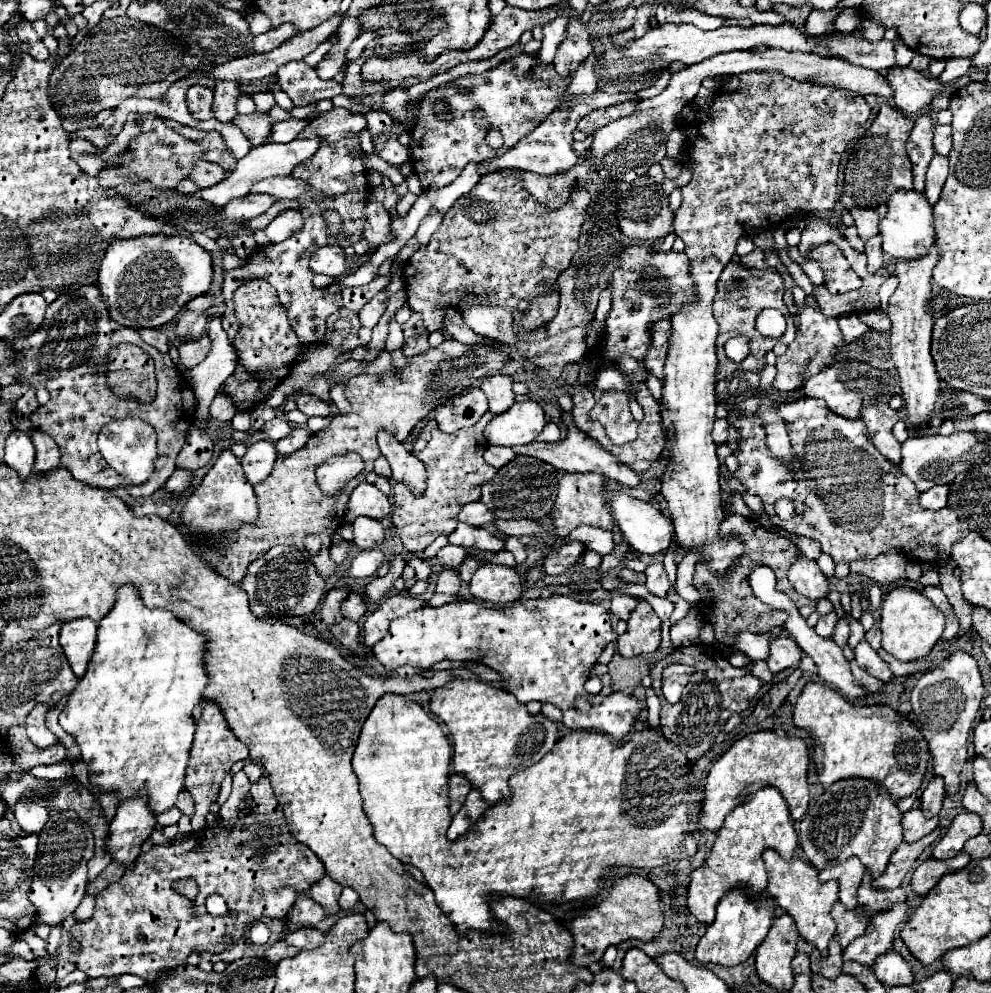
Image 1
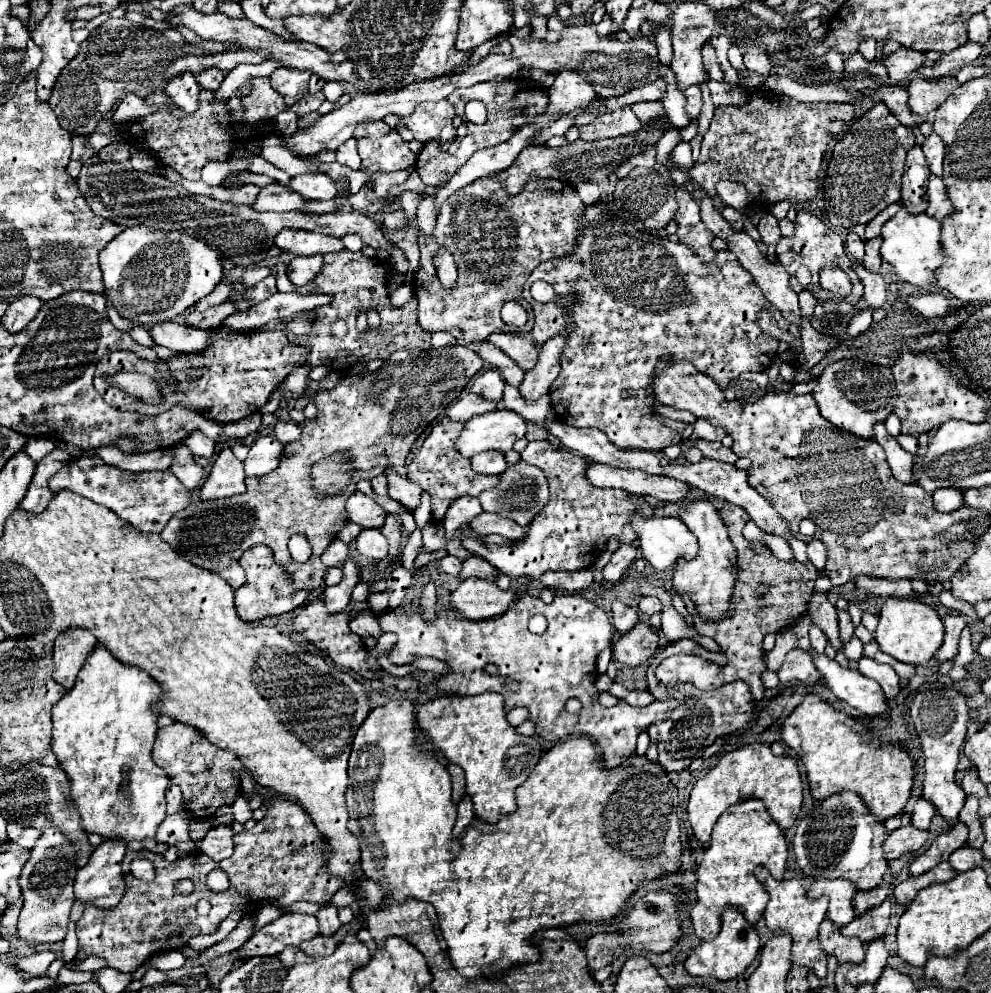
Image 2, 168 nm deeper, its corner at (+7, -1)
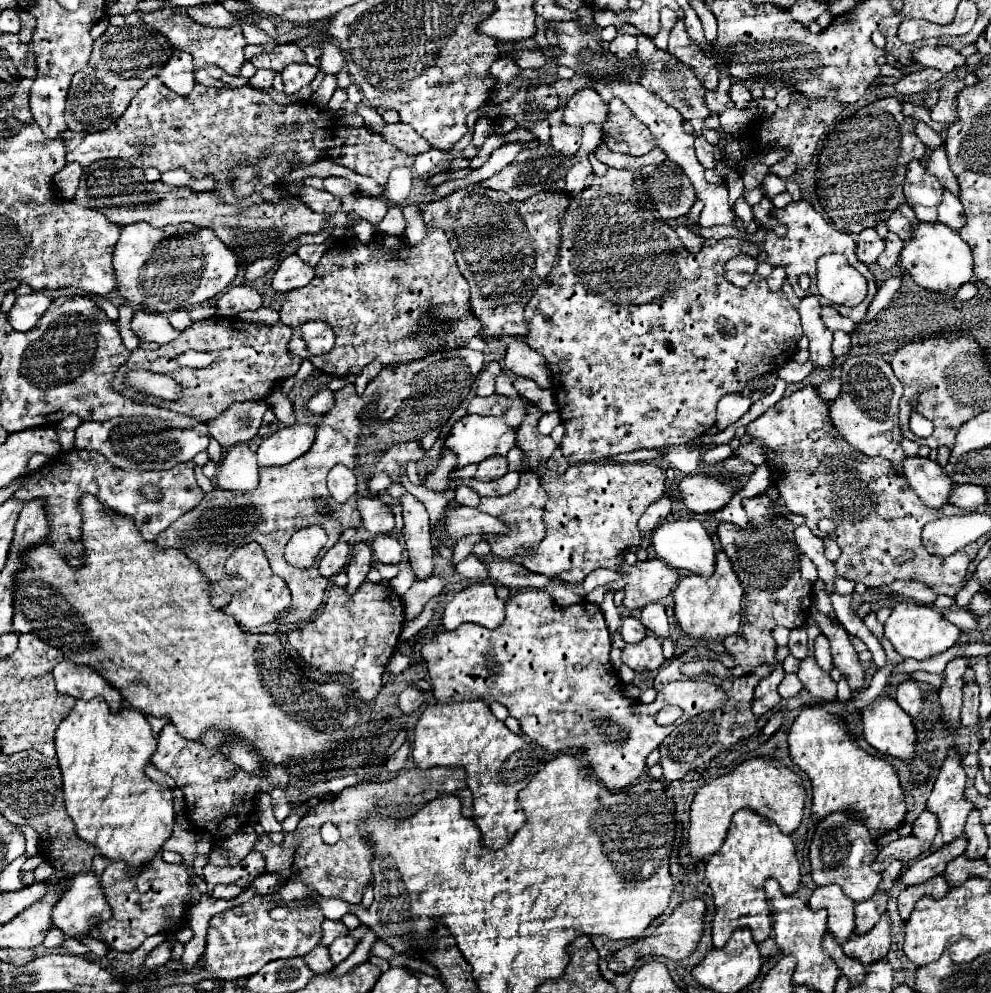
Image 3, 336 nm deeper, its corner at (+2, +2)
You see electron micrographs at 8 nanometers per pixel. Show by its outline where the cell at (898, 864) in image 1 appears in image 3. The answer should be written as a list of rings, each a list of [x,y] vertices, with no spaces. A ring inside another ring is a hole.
[[[873,895],[867,901],[855,903],[855,933],[867,933],[879,921],[887,909],[887,899],[889,897]]]

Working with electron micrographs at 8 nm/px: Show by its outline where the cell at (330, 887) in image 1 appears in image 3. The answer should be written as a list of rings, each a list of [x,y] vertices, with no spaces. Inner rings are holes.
[[[325,919],[325,921],[323,921],[323,939],[321,939],[321,943],[323,943],[323,945],[329,945],[329,943],[333,943],[333,939],[337,939],[337,937],[341,937],[341,935],[347,935],[347,933],[349,933],[349,929],[345,927],[343,921]]]

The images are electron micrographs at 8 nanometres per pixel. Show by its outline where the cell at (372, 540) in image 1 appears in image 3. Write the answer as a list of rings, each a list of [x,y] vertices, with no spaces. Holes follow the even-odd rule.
[[[377,535],[371,541],[371,551],[373,551],[373,555],[375,555],[377,561],[395,565],[395,563],[401,561],[401,551],[403,549],[401,549],[399,541],[393,535]]]

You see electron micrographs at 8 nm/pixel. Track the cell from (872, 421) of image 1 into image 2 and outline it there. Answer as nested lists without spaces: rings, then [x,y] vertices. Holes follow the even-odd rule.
[[[884,424],[876,426],[874,434],[876,434],[876,442],[886,452],[886,458],[888,458],[888,464],[890,464],[890,470],[892,470],[892,476],[898,482],[902,482],[902,484],[914,484],[916,482],[916,476],[914,476],[914,456],[910,452],[902,450],[898,446],[898,442],[892,436],[888,436]]]

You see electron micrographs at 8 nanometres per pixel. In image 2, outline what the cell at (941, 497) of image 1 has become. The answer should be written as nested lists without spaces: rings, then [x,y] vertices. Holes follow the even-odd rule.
[[[942,488],[934,492],[934,506],[940,512],[954,512],[964,506],[964,494],[956,488]]]

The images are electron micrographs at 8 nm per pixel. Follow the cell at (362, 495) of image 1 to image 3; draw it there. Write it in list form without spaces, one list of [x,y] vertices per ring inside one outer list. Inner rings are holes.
[[[359,497],[357,509],[361,513],[361,523],[373,535],[391,533],[393,531],[393,513],[391,509],[377,497]]]

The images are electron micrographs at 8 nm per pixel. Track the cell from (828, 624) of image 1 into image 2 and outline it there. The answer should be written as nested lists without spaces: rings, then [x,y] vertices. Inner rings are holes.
[[[810,626],[810,644],[812,644],[812,650],[816,652],[816,654],[822,654],[824,652],[824,648],[826,648],[826,638],[824,638],[824,632],[820,630],[820,628],[816,628],[816,626]]]

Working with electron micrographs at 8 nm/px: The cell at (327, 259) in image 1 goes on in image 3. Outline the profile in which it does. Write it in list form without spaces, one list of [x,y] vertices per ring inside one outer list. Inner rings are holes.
[[[289,255],[279,263],[271,285],[275,291],[291,291],[309,285],[313,275],[315,269],[309,267],[309,263],[299,259],[299,255]]]

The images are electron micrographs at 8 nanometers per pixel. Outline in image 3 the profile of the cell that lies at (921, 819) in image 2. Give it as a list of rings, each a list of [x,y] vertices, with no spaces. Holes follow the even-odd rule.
[[[923,811],[923,813],[917,817],[917,821],[913,823],[913,833],[915,833],[919,839],[925,839],[925,841],[933,841],[937,829],[939,829],[937,817],[935,817],[931,811]]]

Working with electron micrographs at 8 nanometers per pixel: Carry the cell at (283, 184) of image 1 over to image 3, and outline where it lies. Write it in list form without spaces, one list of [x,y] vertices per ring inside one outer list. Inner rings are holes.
[[[325,177],[323,179],[323,187],[325,191],[333,193],[335,197],[343,197],[343,195],[351,195],[351,193],[357,193],[357,185],[343,179],[343,177]]]

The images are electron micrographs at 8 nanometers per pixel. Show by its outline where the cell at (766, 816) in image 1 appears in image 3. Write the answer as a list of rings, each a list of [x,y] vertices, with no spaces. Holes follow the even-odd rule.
[[[741,809],[733,815],[723,845],[707,861],[705,875],[713,891],[715,903],[715,917],[711,921],[711,935],[715,947],[723,947],[731,933],[739,927],[749,927],[755,941],[767,939],[771,933],[771,915],[767,909],[763,881],[767,877],[777,879],[783,893],[787,895],[791,895],[801,881],[799,861],[795,857],[795,845],[791,837],[781,833],[781,829],[773,821],[749,809]]]

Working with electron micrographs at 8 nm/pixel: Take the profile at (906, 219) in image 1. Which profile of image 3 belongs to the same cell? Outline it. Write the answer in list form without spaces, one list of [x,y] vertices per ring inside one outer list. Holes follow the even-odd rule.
[[[939,221],[917,223],[911,227],[911,239],[907,239],[901,249],[901,263],[917,285],[935,291],[955,291],[973,277],[973,257],[969,245],[959,237],[957,231]]]

